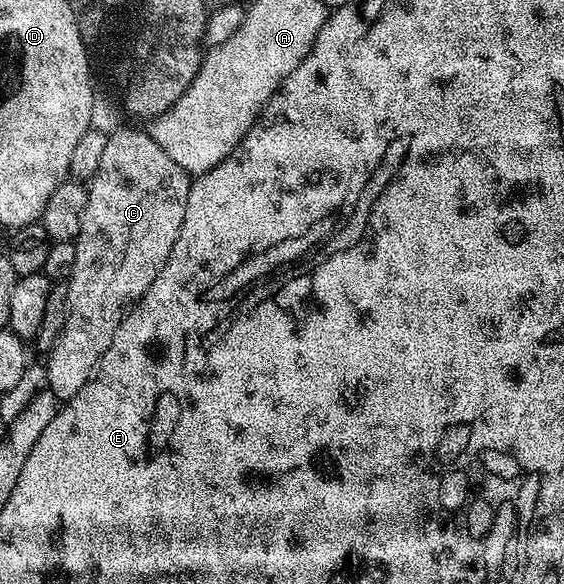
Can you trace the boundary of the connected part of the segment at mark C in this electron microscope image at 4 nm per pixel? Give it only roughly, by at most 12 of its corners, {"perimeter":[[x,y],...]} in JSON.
{"perimeter":[[145,129],[107,133],[69,313],[69,400],[160,276],[192,181]]}

